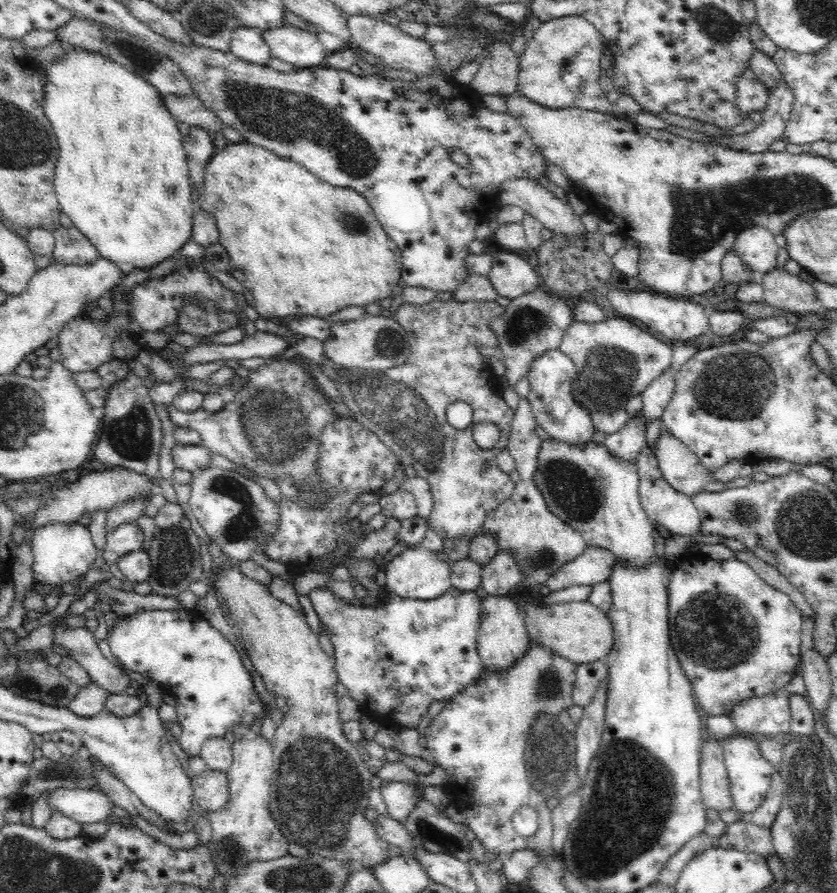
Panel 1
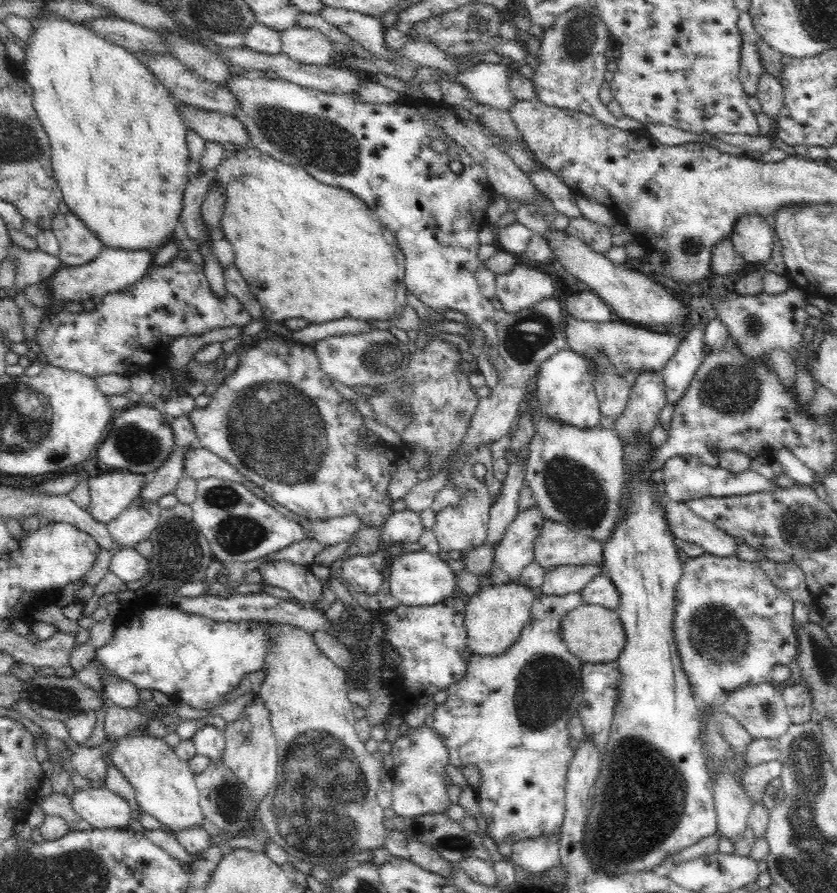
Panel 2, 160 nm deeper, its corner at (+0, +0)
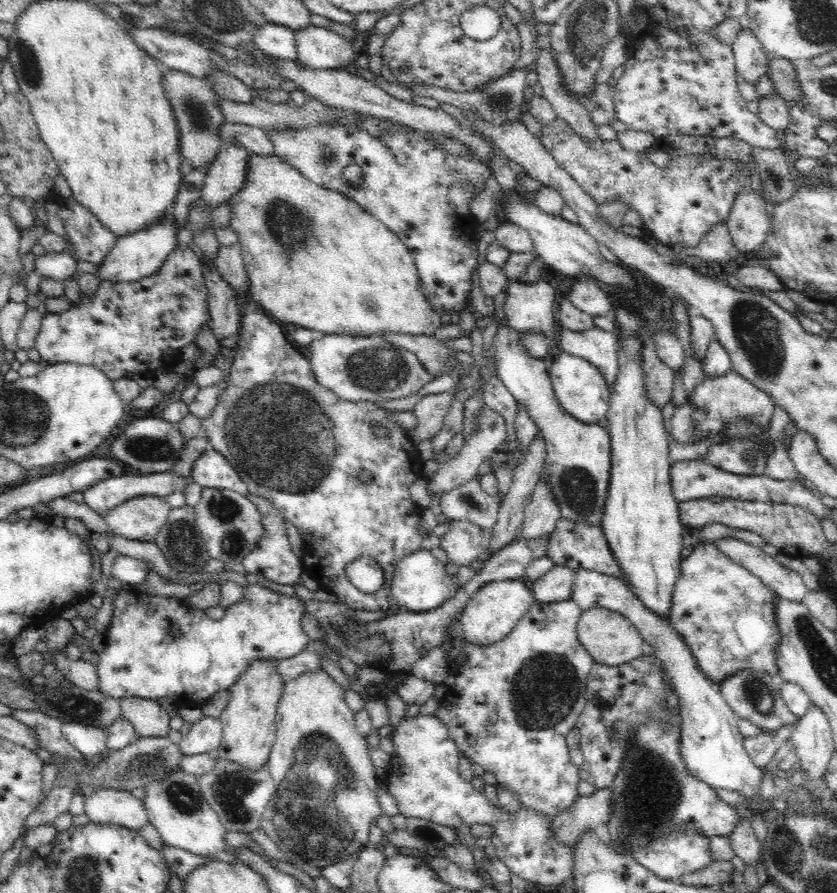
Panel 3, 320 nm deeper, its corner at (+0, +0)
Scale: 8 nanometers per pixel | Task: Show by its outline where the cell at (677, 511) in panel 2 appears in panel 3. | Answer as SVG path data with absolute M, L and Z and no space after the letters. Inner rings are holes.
M720 538L714 545L734 563L746 568L753 576L770 588L778 597L802 603L809 592L804 579L794 570L783 566L762 549L734 538Z

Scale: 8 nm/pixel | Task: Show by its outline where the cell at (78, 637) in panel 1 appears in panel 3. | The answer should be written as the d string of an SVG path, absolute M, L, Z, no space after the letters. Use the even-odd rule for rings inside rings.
M138 697L120 699L123 718L134 727L138 737L167 737L170 729L170 712L160 707L158 701L146 700Z

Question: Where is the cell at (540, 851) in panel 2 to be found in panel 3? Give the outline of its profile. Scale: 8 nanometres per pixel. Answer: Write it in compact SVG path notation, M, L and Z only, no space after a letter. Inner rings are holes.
M611 787L595 789L589 796L578 795L572 806L553 818L553 836L566 846L574 846L586 831L595 832L600 825L607 825L611 810Z

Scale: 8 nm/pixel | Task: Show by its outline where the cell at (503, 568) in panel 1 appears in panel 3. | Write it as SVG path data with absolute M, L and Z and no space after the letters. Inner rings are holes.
M541 480L533 490L532 500L524 507L524 524L520 539L536 540L549 533L554 533L556 524L562 520L559 502L552 496L547 480Z

